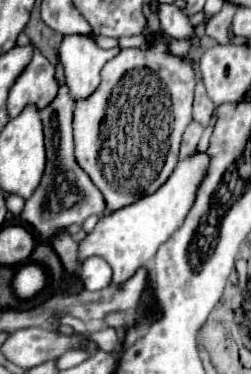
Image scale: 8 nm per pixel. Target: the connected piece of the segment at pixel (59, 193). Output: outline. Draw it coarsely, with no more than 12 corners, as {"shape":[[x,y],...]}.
{"shape":[[63,65],[41,111],[47,165],[21,219],[43,241],[105,211],[73,155]]}

